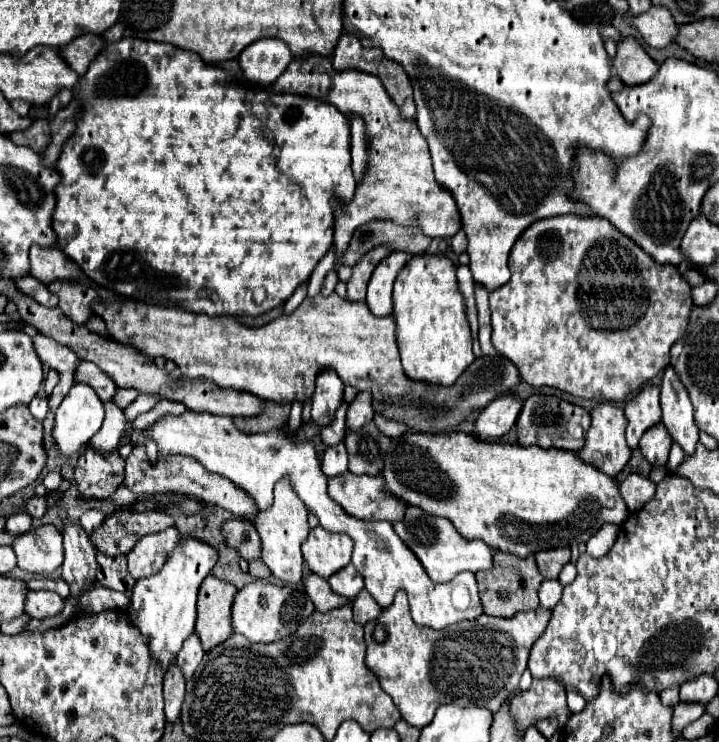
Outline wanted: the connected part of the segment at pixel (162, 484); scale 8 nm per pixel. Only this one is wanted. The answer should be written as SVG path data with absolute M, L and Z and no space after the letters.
M143 445L135 447L133 453L127 457L125 487L135 495L147 495L147 493L157 495L163 491L187 491L187 495L195 495L197 499L201 499L205 503L219 505L219 507L231 511L233 515L249 519L249 521L255 519L259 513L259 507L255 501L251 501L251 495L247 495L241 487L235 487L235 483L231 483L229 479L203 471L203 467L199 467L199 463L195 463L195 459L185 457L185 455L169 455L169 457L159 457L157 463L151 465L145 455Z

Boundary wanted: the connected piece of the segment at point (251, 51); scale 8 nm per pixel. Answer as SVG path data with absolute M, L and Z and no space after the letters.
M257 39L245 47L237 61L249 81L271 87L287 69L287 63L291 63L291 51L279 39Z

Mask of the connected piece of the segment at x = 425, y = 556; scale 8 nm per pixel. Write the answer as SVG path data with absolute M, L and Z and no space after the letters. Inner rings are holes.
M409 507L403 521L399 521L393 527L397 529L403 543L417 555L427 575L437 583L447 583L455 577L455 573L461 573L461 571L471 571L471 573L489 571L495 565L493 561L495 551L485 541L465 539L463 535L457 533L457 529L449 519L427 515L425 511L419 511L419 507Z

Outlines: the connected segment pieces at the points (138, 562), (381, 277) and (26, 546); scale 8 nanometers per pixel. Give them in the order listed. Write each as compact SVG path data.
M175 527L161 533L145 535L127 555L127 567L133 579L143 579L159 573L169 553L179 545L179 537L181 533Z
M393 251L373 271L367 287L367 305L375 315L383 317L393 313L393 281L409 257L409 253Z
M39 525L37 531L21 533L13 539L11 547L17 555L17 567L21 567L27 573L51 575L63 563L63 533L55 525Z

